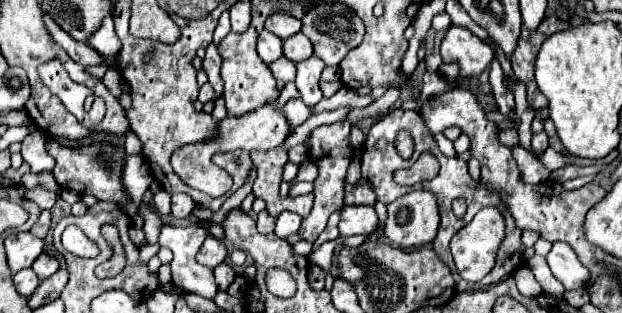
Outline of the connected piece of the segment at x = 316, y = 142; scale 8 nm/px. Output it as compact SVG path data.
M337 121L337 123L331 123L331 125L321 125L315 131L311 131L307 155L309 155L311 163L319 169L319 175L313 181L313 187L315 187L313 189L313 195L315 195L313 209L311 209L309 217L303 219L301 229L299 229L301 235L303 235L303 239L307 239L307 241L315 241L319 237L319 233L325 229L329 215L335 209L343 207L345 173L347 173L347 167L349 167L351 157L353 157L353 145L349 141L349 129L351 129L349 121Z

